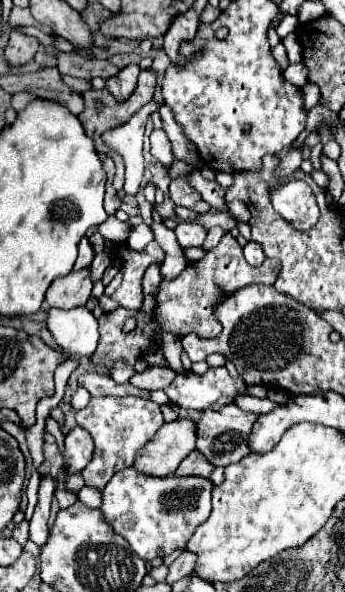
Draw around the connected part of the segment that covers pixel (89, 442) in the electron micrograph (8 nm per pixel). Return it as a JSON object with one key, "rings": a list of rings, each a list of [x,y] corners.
{"rings":[[[75,427],[65,437],[65,455],[67,455],[67,471],[79,473],[93,459],[93,439],[85,433],[83,427]]]}

